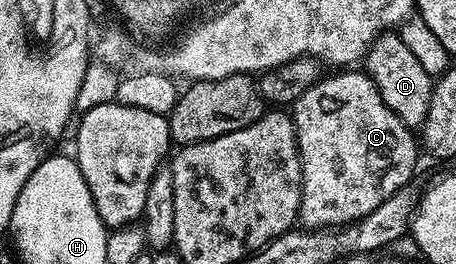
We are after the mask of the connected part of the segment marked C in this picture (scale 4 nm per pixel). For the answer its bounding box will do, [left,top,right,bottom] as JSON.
[293,68,416,228]

